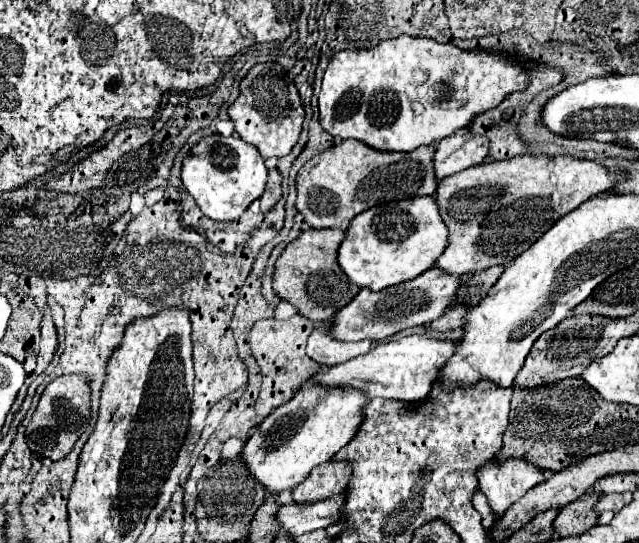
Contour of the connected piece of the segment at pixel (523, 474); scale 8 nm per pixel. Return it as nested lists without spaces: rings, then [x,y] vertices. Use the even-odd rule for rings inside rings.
[[[509,458],[503,464],[489,462],[479,472],[479,490],[487,496],[495,520],[499,520],[505,510],[519,500],[527,490],[545,480],[543,472],[525,460]]]

